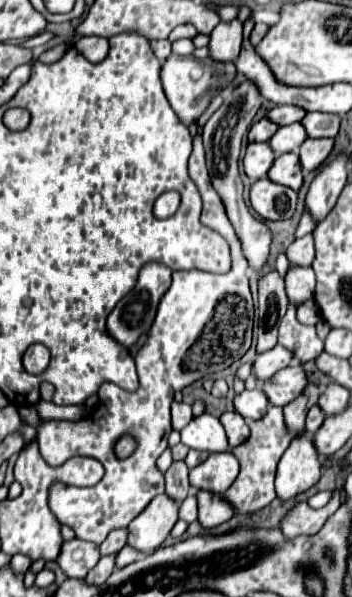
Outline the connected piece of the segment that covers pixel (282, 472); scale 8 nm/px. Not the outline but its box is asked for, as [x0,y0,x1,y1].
[276,438,320,502]

